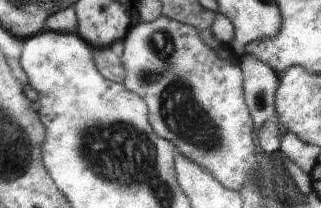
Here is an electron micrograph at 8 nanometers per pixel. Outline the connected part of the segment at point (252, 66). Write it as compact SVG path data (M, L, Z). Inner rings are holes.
M241 54L239 64L242 69L244 100L254 123L254 148L257 153L263 153L258 133L276 113L274 99L280 75L269 64L251 54Z

